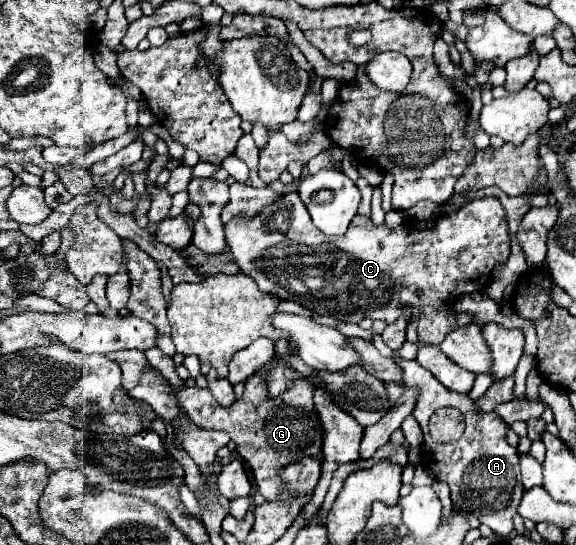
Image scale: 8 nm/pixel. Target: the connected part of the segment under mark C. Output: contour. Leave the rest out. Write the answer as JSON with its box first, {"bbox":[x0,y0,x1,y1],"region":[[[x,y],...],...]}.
{"bbox":[225,193,509,345],"region":[[[291,193],[283,199],[277,199],[273,205],[267,205],[263,213],[253,219],[235,217],[229,221],[225,225],[225,239],[241,273],[253,277],[261,291],[277,293],[281,299],[297,301],[311,311],[321,311],[321,315],[351,323],[359,323],[363,317],[369,317],[391,325],[401,317],[405,307],[411,307],[411,319],[419,319],[419,343],[425,345],[439,345],[441,339],[449,335],[449,329],[455,329],[451,323],[453,317],[459,317],[457,325],[471,323],[471,315],[455,311],[453,305],[461,295],[485,289],[491,281],[495,265],[505,263],[509,257],[505,209],[497,199],[491,197],[475,199],[449,215],[433,217],[429,221],[413,221],[413,227],[399,225],[397,229],[389,229],[387,223],[375,225],[371,215],[357,215],[345,235],[325,237],[311,223],[311,217],[299,195]]]}

